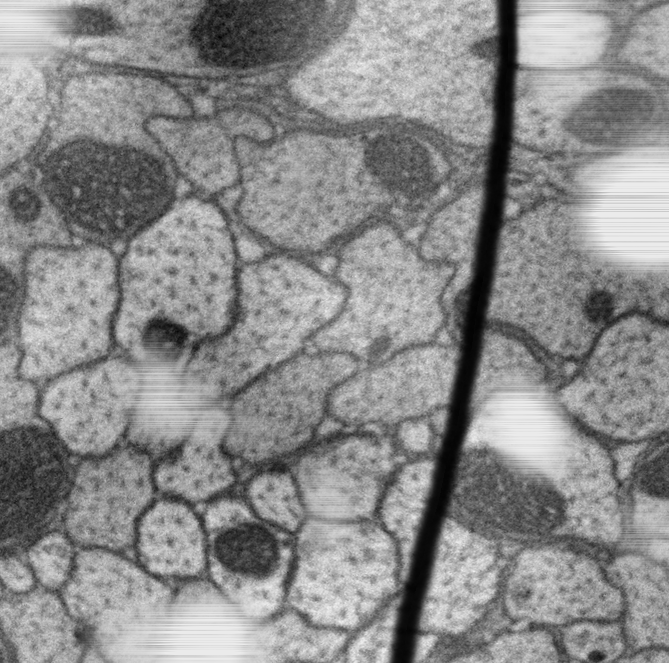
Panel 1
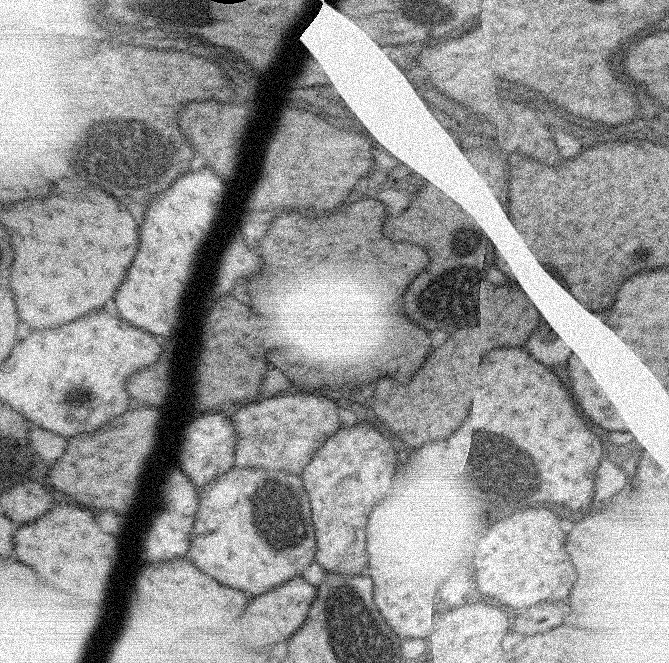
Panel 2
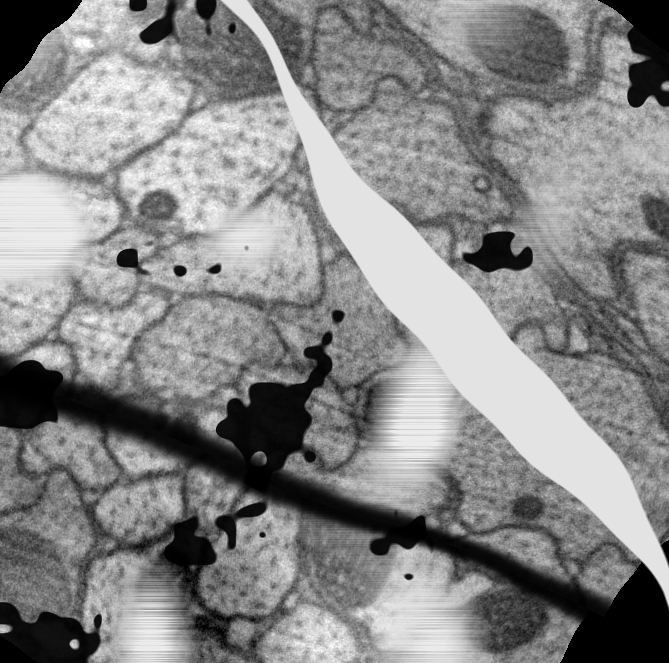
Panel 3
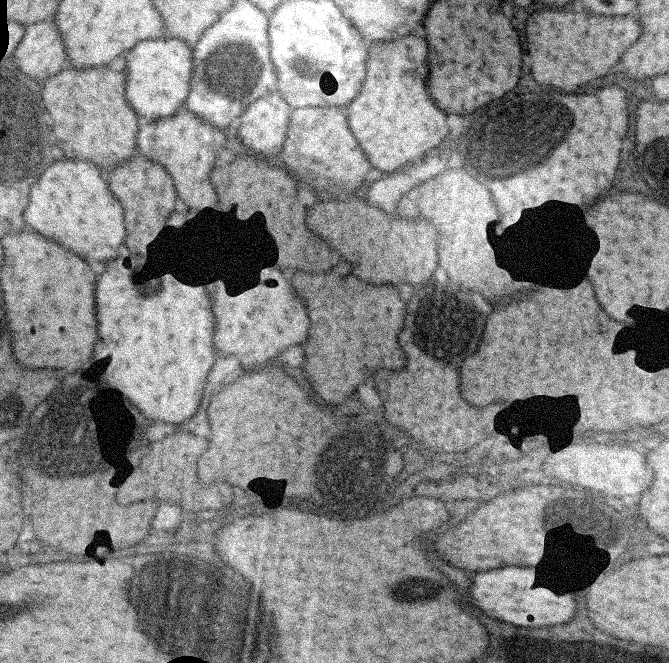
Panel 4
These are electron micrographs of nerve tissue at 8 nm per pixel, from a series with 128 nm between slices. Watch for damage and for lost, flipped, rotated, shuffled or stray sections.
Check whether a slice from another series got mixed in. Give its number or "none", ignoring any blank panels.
none

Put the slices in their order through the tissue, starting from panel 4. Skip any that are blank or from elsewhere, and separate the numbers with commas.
4, 1, 3, 2

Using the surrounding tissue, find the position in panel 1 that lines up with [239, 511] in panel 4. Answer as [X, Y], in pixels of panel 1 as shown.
[278, 123]

